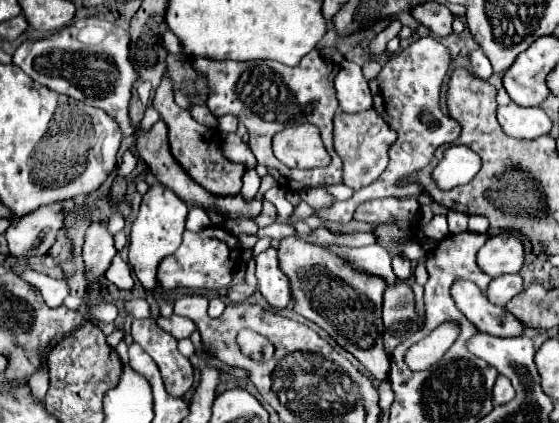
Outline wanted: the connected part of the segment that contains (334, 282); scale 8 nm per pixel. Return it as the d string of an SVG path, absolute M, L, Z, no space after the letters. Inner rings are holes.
M295 236L281 240L279 268L283 268L283 274L287 274L287 278L291 282L291 298L295 298L293 310L297 314L309 318L311 322L315 322L319 328L323 328L341 348L351 352L373 374L373 378L385 380L389 374L389 358L383 350L381 304L383 304L383 290L385 290L387 282L381 276L373 276L373 274L353 270L345 260L331 254L327 248L301 242Z

